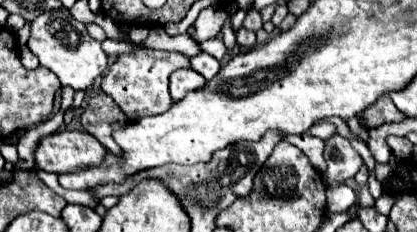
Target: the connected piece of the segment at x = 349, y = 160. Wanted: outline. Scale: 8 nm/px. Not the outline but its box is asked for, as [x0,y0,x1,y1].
[325,134,363,186]

